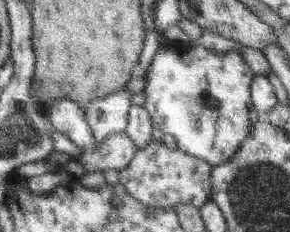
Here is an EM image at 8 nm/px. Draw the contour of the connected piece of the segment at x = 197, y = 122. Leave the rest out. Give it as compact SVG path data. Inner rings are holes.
M197 43L188 52L182 49L159 48L144 77L146 87L143 91L146 98L141 106L150 113L153 130L172 135L180 150L199 157L213 166L228 161L262 118L253 106L250 92L256 75L236 50L220 56Z

